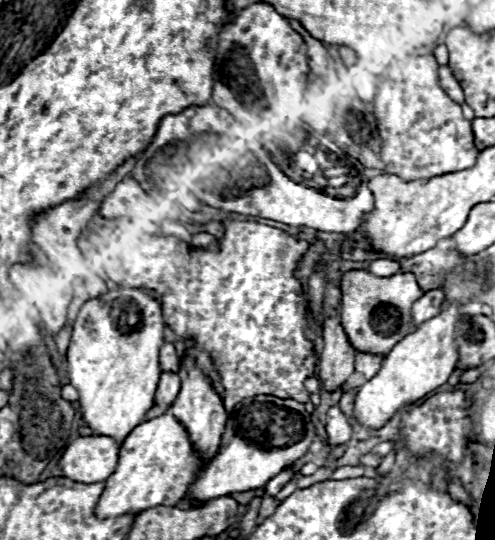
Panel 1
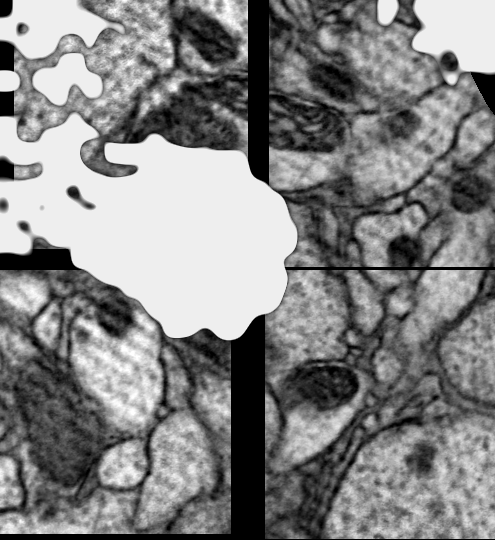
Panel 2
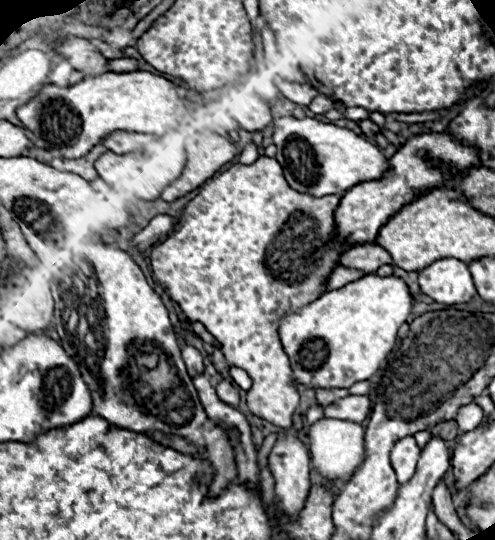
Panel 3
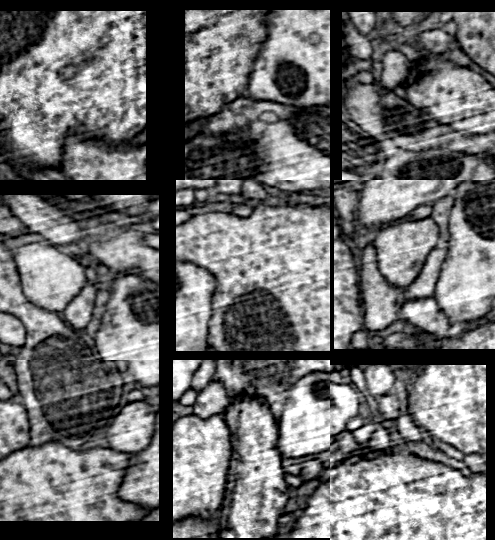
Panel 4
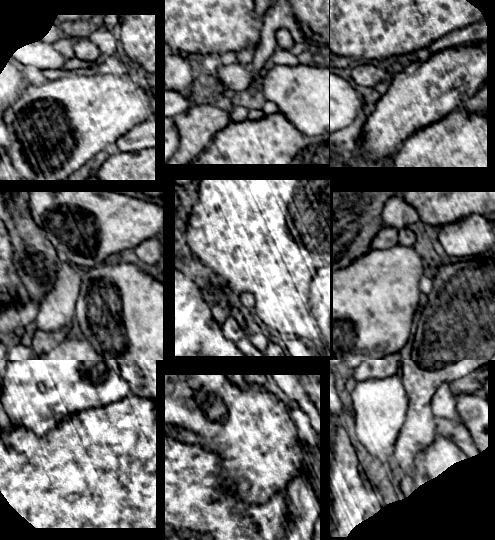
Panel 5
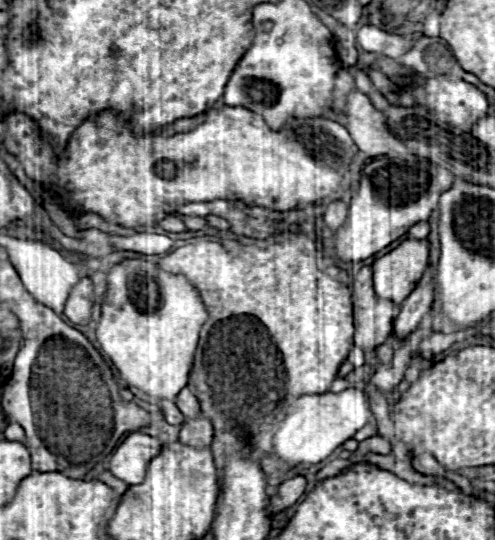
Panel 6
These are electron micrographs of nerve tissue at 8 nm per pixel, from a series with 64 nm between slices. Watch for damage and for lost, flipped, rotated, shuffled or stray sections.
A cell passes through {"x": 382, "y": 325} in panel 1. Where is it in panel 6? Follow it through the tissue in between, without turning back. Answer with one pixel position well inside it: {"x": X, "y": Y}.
{"x": 396, "y": 276}

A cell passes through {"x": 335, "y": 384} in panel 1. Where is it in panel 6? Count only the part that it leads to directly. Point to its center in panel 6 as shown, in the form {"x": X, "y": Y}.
{"x": 375, "y": 316}

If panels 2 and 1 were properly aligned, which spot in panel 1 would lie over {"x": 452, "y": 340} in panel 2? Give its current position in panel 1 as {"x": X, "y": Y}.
{"x": 412, "y": 414}

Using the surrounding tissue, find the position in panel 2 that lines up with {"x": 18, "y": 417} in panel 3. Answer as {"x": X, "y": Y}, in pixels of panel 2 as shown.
{"x": 204, "y": 0}

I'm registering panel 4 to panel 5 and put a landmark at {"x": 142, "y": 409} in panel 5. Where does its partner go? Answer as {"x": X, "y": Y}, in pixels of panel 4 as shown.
{"x": 226, "y": 92}

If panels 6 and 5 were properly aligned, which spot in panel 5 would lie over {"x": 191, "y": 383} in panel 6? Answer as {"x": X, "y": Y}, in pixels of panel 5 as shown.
{"x": 371, "y": 246}

